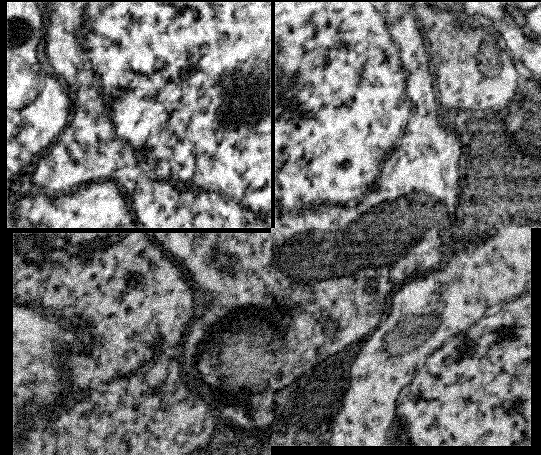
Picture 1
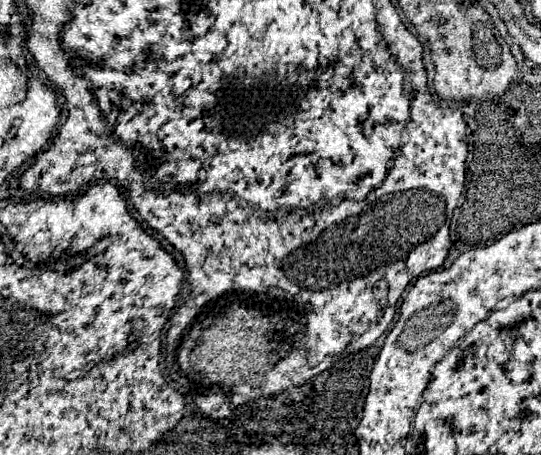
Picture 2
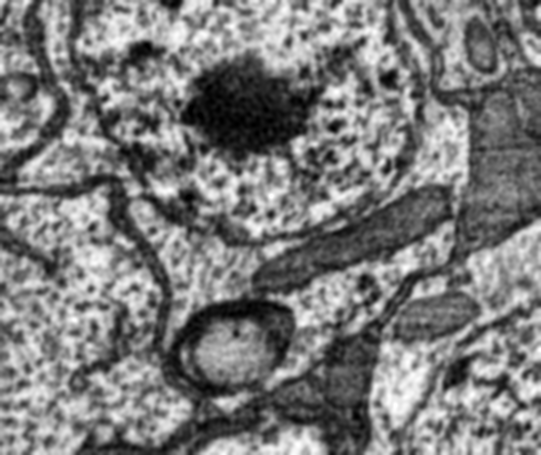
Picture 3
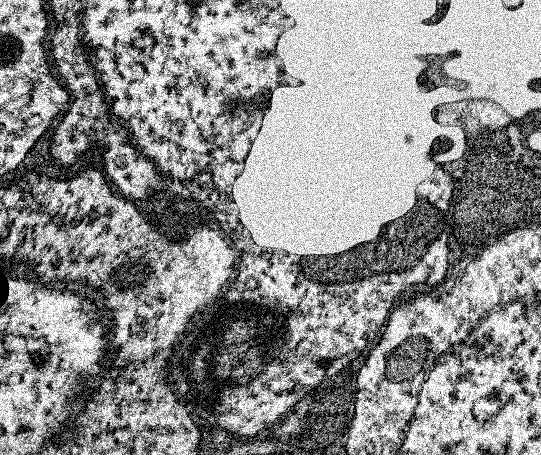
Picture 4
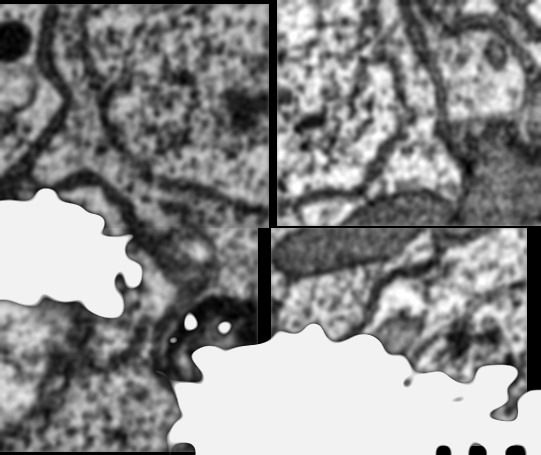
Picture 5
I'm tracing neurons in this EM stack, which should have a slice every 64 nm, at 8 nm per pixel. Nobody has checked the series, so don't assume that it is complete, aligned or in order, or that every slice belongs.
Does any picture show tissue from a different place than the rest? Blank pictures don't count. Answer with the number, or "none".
none

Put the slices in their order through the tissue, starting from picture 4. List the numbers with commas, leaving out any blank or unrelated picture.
4, 5, 1, 2, 3

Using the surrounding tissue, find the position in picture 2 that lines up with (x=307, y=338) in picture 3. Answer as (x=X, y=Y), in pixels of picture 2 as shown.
(x=318, y=343)

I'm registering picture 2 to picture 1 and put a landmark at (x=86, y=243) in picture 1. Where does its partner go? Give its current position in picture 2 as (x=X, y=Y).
(x=82, y=238)

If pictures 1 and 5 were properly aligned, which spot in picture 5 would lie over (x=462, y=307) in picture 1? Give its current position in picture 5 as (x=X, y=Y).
(x=451, y=299)

